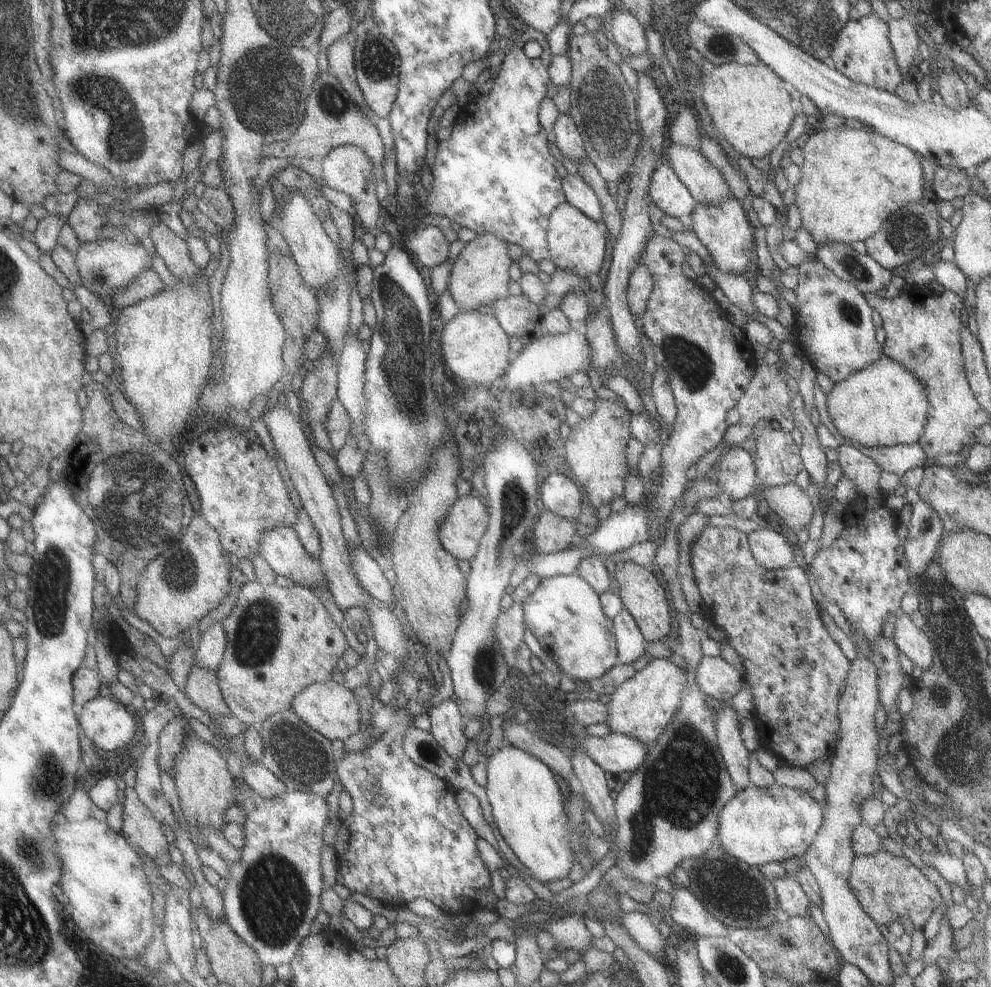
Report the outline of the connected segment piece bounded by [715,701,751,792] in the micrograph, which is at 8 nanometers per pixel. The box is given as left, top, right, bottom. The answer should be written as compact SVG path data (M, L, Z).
M726 701L723 702L722 708L715 710L715 731L726 770L738 792L751 786L748 770L750 752L740 736L739 722L742 719Z

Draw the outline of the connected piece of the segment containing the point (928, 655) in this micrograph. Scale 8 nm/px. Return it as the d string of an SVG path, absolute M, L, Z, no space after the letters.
M901 612L897 613L897 621L893 631L893 641L898 645L899 652L906 655L913 662L914 666L919 666L924 671L932 666L934 651L927 632L924 629L918 628L909 615Z

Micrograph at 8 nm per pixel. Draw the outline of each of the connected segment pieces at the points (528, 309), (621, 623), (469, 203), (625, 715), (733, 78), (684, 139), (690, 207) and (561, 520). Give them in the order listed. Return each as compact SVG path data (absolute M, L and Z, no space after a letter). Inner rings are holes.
M518 290L513 291L505 299L498 299L493 304L494 316L502 324L502 328L512 335L522 335L524 344L543 336L541 331L541 315L539 305L533 303Z
M624 608L613 618L613 633L617 644L618 665L636 662L646 652L647 642L637 622Z
M528 27L514 35L513 45L504 52L500 70L493 76L494 85L490 92L478 95L464 106L452 136L438 144L432 192L428 193L427 202L422 202L429 212L442 218L446 216L462 227L474 229L478 234L492 233L507 243L522 246L536 263L550 258L546 238L549 216L565 201L562 178L554 165L557 154L546 139L547 130L540 123L541 102L551 86L548 67L552 57L544 33ZM529 40L536 40L543 48L537 59L529 58L524 53L524 44Z
M669 658L652 659L644 669L625 680L610 696L605 722L612 733L626 735L650 746L673 719L685 689L685 670Z
M734 61L708 68L703 79L703 85L698 90L698 95L711 116L710 130L716 136L726 140L742 156L758 159L768 156L773 150L782 147L786 132L790 130L800 105L790 97L789 85L762 61L745 65Z
M683 105L678 110L676 118L670 118L667 135L673 143L691 146L699 150L699 146L701 145L701 132L699 130L698 117L694 110L688 105Z
M661 165L652 173L648 196L666 215L682 218L694 210L696 201L670 165Z
M546 510L531 529L529 541L539 553L553 553L568 549L577 537L575 522Z

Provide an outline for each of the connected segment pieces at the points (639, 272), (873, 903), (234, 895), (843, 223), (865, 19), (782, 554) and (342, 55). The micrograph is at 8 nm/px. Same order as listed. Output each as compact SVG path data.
M638 265L629 276L627 303L634 318L640 318L646 310L653 289L653 278L644 265Z
M885 849L869 855L856 855L853 860L848 884L851 886L859 905L879 926L890 926L899 922L914 926L915 930L923 930L926 920L943 900L933 883L905 855L894 856Z
M245 784L237 788L236 805L244 808L248 816L244 824L247 845L243 848L243 859L238 864L229 864L231 878L222 891L227 910L226 921L257 950L263 965L277 967L291 963L301 950L302 943L312 934L314 922L323 910L325 828L331 821L328 798L313 792L289 791L276 799L265 799Z
M845 124L833 129L822 129L818 127L818 131L809 136L808 140L804 142L803 146L804 162L799 166L802 176L798 184L791 186L791 189L796 193L796 199L794 204L798 208L801 216L801 227L812 236L812 240L816 244L822 243L844 243L852 244L857 240L865 241L869 236L872 236L880 227L884 224L884 221L895 213L900 207L917 201L920 198L926 198L929 196L928 191L925 188L925 177L923 176L922 161L918 154L916 154L911 148L904 146L903 144L894 142L882 134L877 133L874 130L870 130L863 126L861 129L853 129L847 127Z
M874 11L858 18L858 20L849 19L831 44L829 63L838 72L854 82L894 93L895 88L906 79L898 68L888 35L889 23L880 18Z
M759 528L747 535L749 549L758 566L772 570L795 565L794 550L780 532Z
M354 27L350 34L346 34L339 41L336 41L328 48L330 60L329 71L334 73L341 83L346 87L346 90L351 94L363 110L370 112L370 106L367 104L367 98L359 83L357 66L356 66L356 51L357 40L362 32L361 28Z

